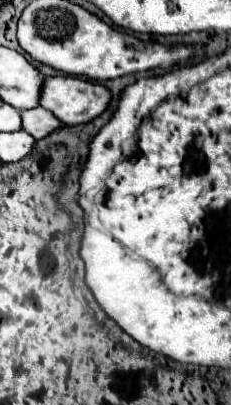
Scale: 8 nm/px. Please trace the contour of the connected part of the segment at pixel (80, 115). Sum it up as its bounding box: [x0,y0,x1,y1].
[40,76,112,124]

